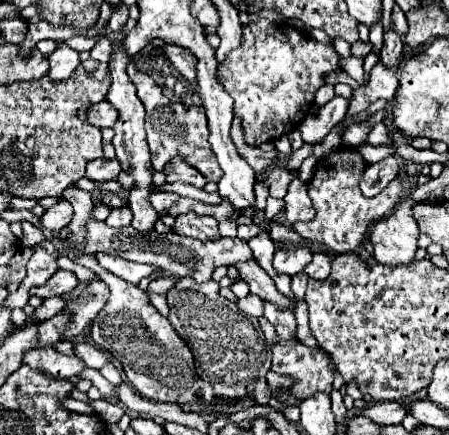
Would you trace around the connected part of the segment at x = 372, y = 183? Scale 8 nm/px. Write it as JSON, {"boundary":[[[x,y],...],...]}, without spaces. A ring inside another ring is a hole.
{"boundary":[[[391,156],[391,158],[385,158],[377,164],[371,164],[369,168],[365,168],[363,172],[363,178],[359,182],[359,188],[361,192],[367,196],[367,198],[373,198],[377,196],[383,188],[386,188],[387,184],[399,174],[399,158]]]}

